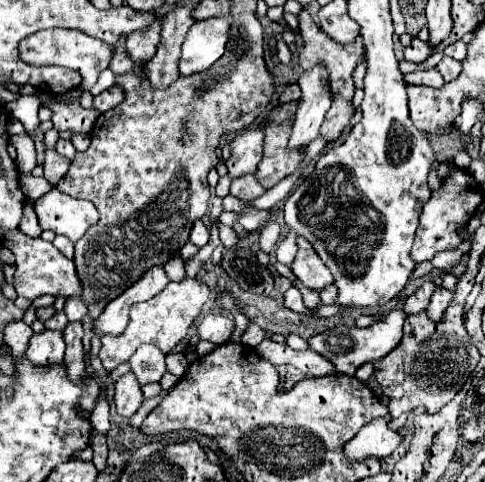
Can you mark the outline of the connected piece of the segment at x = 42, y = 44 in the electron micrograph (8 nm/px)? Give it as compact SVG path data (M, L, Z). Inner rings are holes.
M53 28L53 30L41 30L37 34L31 34L29 38L21 40L21 58L25 62L31 62L33 66L62 66L79 70L83 76L81 88L91 90L99 78L99 74L109 68L113 56L115 56L115 46L105 44L101 40L89 38L87 34L81 34L79 30L65 30L65 28Z

